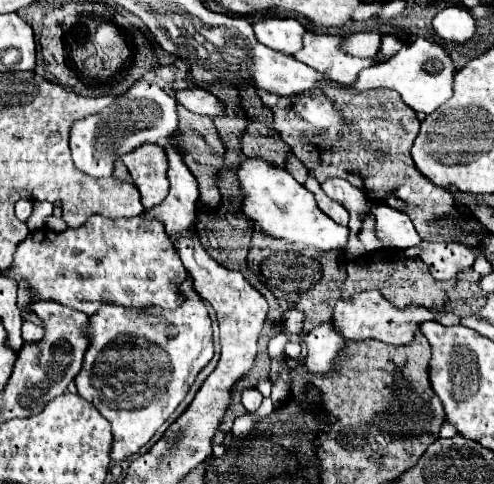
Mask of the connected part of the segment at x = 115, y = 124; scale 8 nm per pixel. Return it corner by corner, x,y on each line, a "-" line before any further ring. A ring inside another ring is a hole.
144,79
136,81
124,95
120,95
110,107
100,113
88,115
76,121
70,129
70,149
74,165
92,177
110,177
114,171
114,161
120,155
126,155
132,147
140,147
146,143
164,145
178,131
178,109
176,99
170,97
158,85
152,85
-
156,99
164,103
162,109
156,111

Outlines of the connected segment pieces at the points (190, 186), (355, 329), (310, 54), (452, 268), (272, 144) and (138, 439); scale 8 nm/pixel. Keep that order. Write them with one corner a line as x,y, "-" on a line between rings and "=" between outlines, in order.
176,139
168,141
164,145
164,151
168,155
166,177
170,181
170,193
160,205
146,211
144,215
166,223
168,237
176,241
178,235
190,235
190,227
196,213
196,201
198,201
198,183
190,173
190,169
186,167
178,151
=
360,291
350,295
348,299
338,299
332,315
332,323
336,331
344,339
378,339
390,345
406,345
414,339
414,331
422,321
432,319
432,311
424,307
406,307
396,309
380,291
=
306,33
304,47
294,55
298,61
314,67
318,73
326,75
338,83
354,83
358,73
366,67
372,67
374,61
370,57
354,57
342,51
340,35
324,35
324,33
=
423,241
418,247
403,251
406,257
418,256
428,263
434,279
454,279
460,271
474,265
476,255
460,243
432,243
=
250,123
248,131
242,135
242,151
246,157
266,159
266,163
276,163
276,167
286,167
290,147
282,137
262,123
=
188,277
180,285
180,289
186,301
178,309
164,311
160,307
150,307
140,313
136,309
120,305
104,305
98,313
90,317
90,323
86,327
86,337
90,339
90,345
84,355
82,371
76,377
76,387
78,393
110,421
114,433
114,447
110,457
114,463
138,453
138,449
152,439
152,435
166,423
166,419
186,397
188,389
194,385
196,375
214,357
210,317
204,301
196,295
192,287
192,277

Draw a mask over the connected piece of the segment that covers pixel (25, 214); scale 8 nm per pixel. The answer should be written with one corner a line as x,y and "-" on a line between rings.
20,199
15,204
15,215
19,220
25,222
30,217
30,213
32,213
32,201
27,199

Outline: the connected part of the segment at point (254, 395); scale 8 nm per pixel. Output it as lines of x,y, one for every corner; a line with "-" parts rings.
256,388
246,389
242,393
242,405
248,413
255,412
260,407
262,398
262,394

